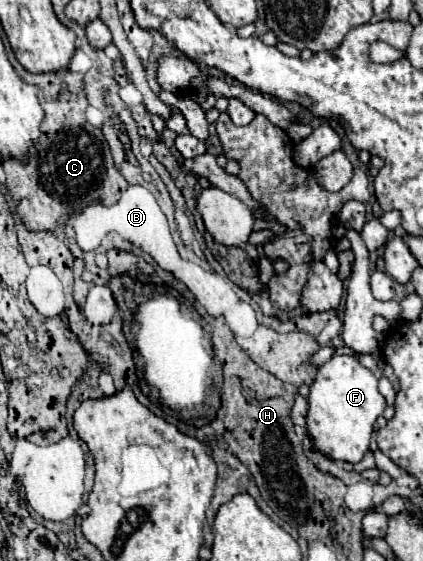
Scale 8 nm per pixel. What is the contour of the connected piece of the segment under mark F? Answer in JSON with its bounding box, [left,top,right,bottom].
[306,354,386,464]

